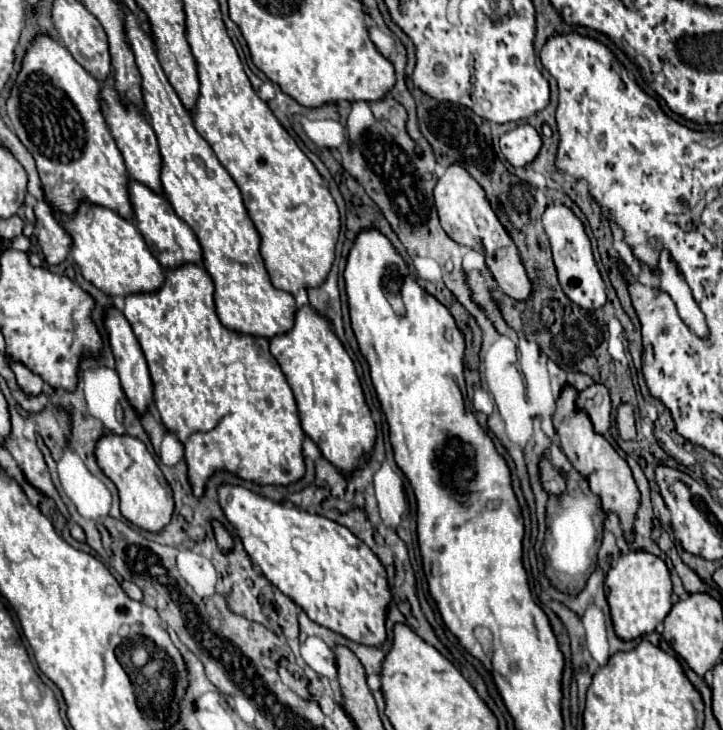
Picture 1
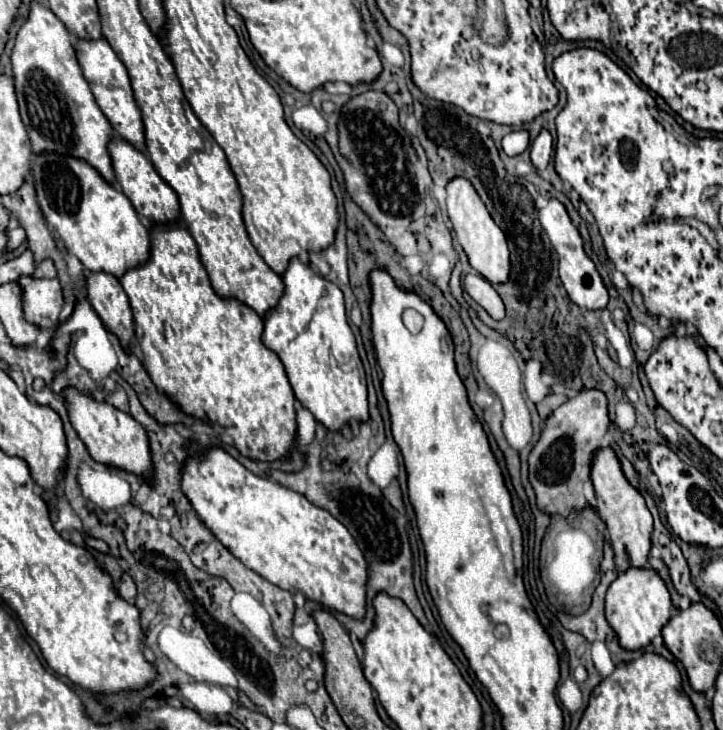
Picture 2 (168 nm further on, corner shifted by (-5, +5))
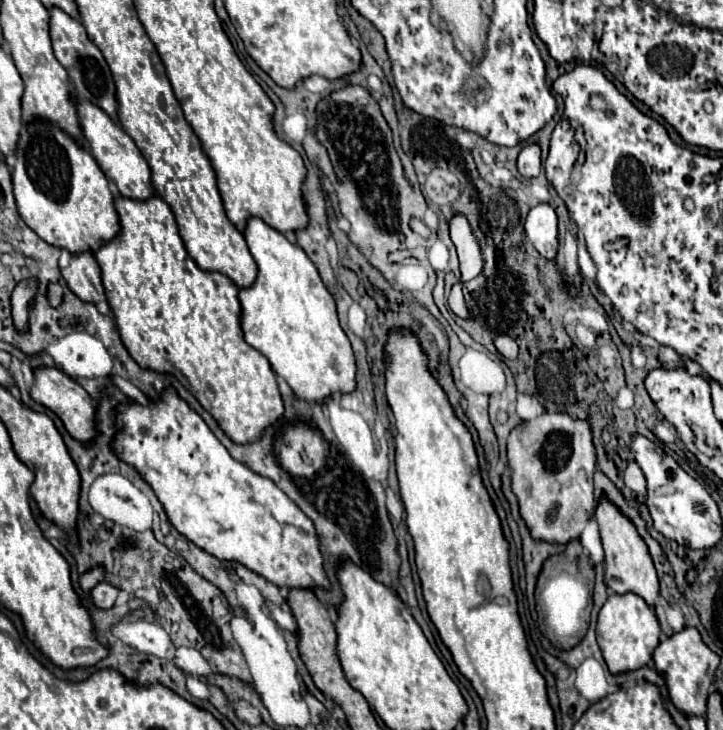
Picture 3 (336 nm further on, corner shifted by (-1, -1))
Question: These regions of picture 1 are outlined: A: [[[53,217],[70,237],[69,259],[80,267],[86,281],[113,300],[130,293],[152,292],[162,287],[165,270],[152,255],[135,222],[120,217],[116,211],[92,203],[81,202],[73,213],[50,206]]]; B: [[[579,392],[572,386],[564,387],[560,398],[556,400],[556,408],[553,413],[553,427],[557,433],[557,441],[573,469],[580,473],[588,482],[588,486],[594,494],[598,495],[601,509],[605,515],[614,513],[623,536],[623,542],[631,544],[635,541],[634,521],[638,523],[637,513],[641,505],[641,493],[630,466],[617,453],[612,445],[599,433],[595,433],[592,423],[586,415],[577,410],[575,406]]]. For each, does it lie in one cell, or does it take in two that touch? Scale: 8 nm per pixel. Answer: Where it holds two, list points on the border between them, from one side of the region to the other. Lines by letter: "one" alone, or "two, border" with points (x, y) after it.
A: one
B: one

